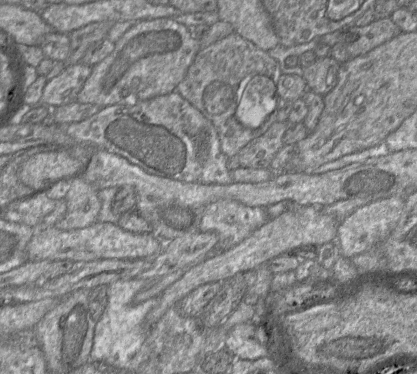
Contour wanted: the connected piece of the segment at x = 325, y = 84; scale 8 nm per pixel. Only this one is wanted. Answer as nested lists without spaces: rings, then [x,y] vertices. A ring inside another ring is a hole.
[[[331,56],[317,58],[313,64],[304,68],[303,77],[308,89],[325,96],[337,84],[340,66]]]

